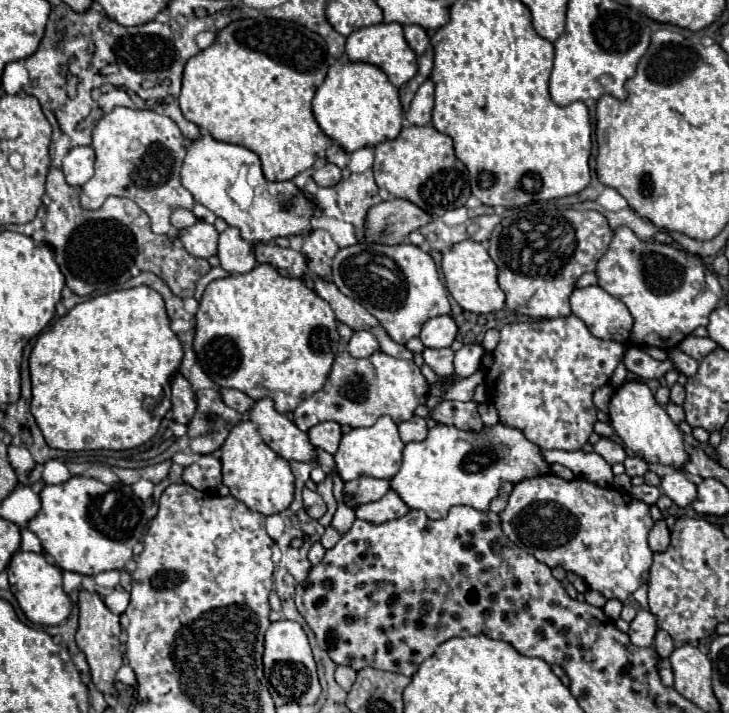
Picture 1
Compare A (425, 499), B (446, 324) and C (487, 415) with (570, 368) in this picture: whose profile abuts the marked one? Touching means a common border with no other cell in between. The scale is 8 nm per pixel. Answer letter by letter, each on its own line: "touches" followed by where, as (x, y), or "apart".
A: touches (521, 433)
B: apart
C: touches (496, 410)

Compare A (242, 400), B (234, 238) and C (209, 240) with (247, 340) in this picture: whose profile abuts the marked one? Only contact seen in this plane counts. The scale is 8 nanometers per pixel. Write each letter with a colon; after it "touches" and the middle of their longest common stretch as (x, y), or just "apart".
A: touches (239, 391)
B: touches (243, 273)
C: apart

